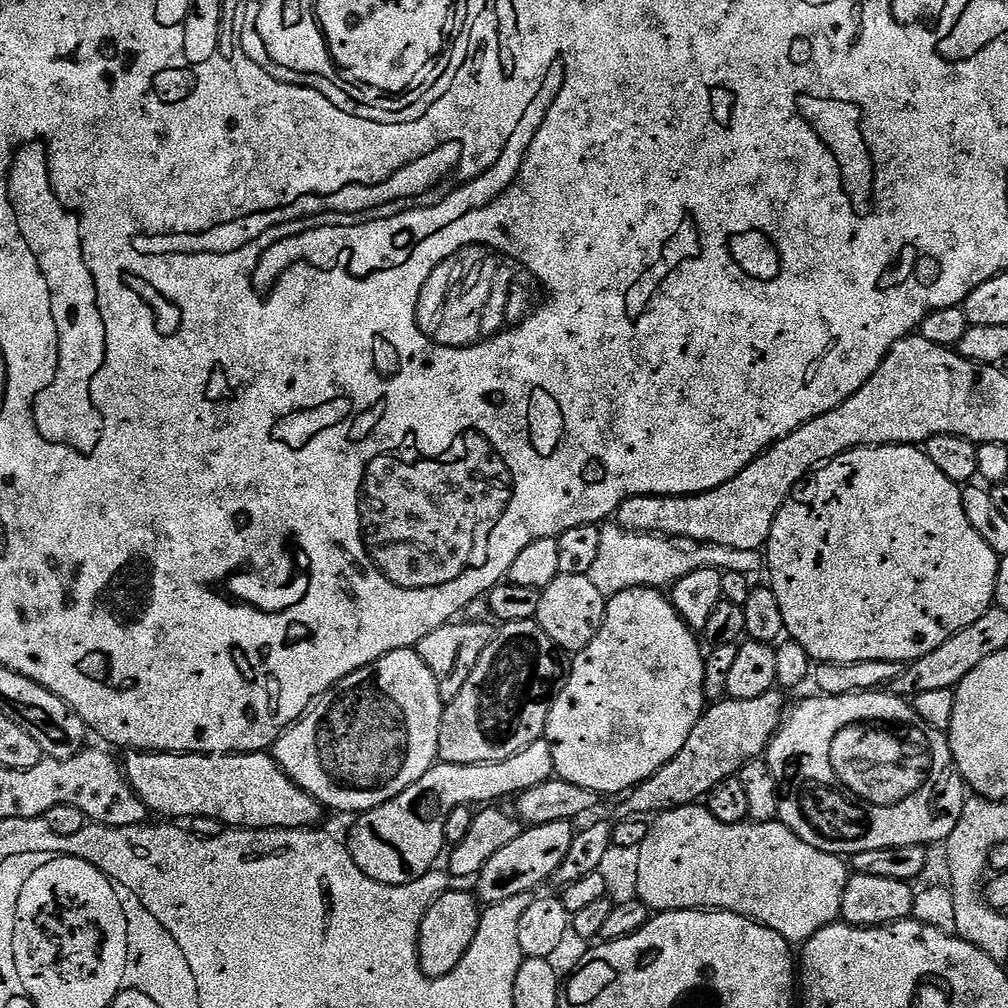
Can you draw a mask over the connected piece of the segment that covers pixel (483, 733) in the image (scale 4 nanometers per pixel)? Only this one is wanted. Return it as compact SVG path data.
M535 620L503 625L493 635L490 646L482 650L482 658L478 658L478 666L474 666L470 678L466 678L466 686L462 686L458 698L445 703L438 734L439 759L446 764L502 762L541 739L552 709L554 693L562 680L562 668L560 672L560 660L556 655L556 643Z

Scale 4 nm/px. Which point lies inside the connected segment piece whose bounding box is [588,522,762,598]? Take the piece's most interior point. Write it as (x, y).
(625, 560)

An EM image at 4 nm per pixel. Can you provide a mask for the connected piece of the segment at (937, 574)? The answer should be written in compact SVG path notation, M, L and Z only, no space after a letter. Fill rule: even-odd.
M874 444L852 448L817 467L811 480L809 496L804 496L801 500L790 498L774 518L774 526L766 545L766 568L768 564L768 572L772 575L770 587L782 610L785 633L796 640L798 646L802 646L802 650L812 656L813 661L822 664L849 664L877 660L907 665L930 654L930 650L938 650L938 646L942 646L946 638L978 622L978 618L982 618L982 614L993 607L1000 557L994 550L990 550L990 546L986 546L986 542L982 542L982 534L978 534L978 530L970 526L970 518L966 518L966 510L962 506L964 493L961 485L950 482L950 478L946 478L946 474L942 474L942 470L938 470L938 466L930 462L923 447L915 444Z

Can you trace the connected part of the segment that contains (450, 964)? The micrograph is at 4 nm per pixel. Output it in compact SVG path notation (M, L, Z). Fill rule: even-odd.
M449 890L442 893L421 919L418 954L425 977L435 978L450 974L458 966L458 962L462 962L462 958L473 951L475 944L472 943L480 932L481 905L477 897L471 891L468 892Z

